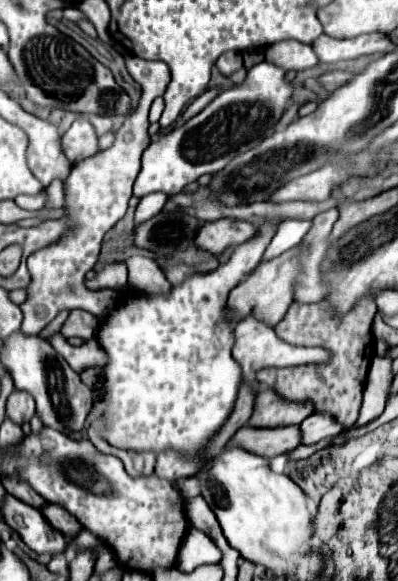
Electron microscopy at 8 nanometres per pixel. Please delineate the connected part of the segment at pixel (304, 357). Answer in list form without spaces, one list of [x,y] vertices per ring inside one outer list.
[[[249,315],[241,319],[235,327],[235,347],[233,357],[243,367],[243,377],[253,379],[257,369],[263,367],[291,367],[291,365],[305,365],[305,363],[323,363],[325,361],[325,349],[319,347],[303,347],[303,345],[291,345],[275,333],[275,327],[259,321],[257,317]]]

